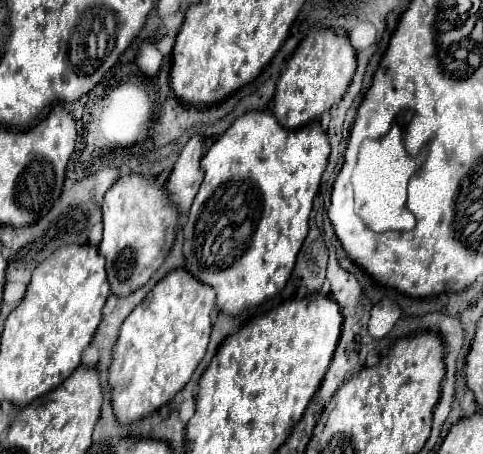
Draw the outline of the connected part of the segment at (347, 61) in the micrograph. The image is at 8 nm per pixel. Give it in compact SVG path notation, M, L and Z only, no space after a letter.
M312 28L290 56L286 70L278 78L274 94L274 116L284 128L300 128L318 120L322 112L338 104L352 82L356 70L356 50L348 36L332 28Z

